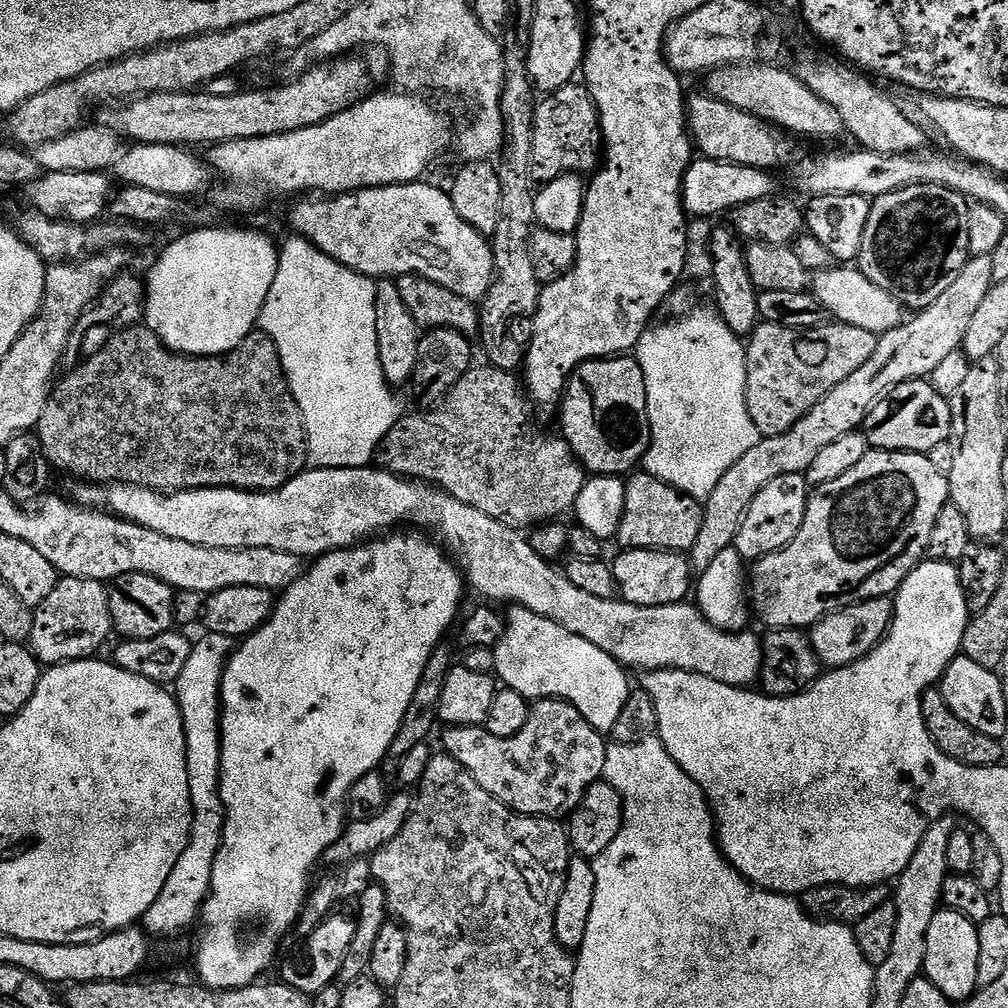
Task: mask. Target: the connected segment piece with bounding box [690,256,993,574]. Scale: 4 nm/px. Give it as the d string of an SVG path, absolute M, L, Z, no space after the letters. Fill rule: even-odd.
M972 256L966 266L962 266L962 274L954 278L950 290L938 298L930 306L919 309L913 320L905 319L900 327L883 333L876 341L876 349L865 364L858 366L846 382L834 386L818 406L814 406L790 430L777 436L765 436L759 440L726 474L722 474L722 482L714 486L714 494L703 501L704 517L702 530L698 530L698 539L690 550L690 563L697 573L703 573L714 558L722 550L733 547L736 535L742 526L742 518L762 489L770 486L774 478L782 478L782 474L807 473L810 462L830 442L842 438L842 434L861 431L864 420L880 400L885 400L898 386L911 380L931 377L950 354L961 351L966 330L970 330L970 322L978 311L978 306L986 299L992 289L991 256Z

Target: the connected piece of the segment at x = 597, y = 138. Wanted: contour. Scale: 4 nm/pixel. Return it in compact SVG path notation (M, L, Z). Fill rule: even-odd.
M573 82L562 86L557 92L545 95L536 105L532 129L532 178L537 185L554 182L565 172L592 174L599 169L605 149L604 135L600 129L600 115L596 104L583 83Z

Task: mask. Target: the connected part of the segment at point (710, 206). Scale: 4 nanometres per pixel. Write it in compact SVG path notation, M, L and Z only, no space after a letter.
M707 158L693 159L688 167L688 172L684 175L684 211L689 217L695 216L716 216L719 212L725 214L741 208L744 204L753 204L759 200L769 199L776 188L776 180L772 177L771 171L762 168L751 168L750 166L738 166L737 164L722 164L718 160L709 160Z

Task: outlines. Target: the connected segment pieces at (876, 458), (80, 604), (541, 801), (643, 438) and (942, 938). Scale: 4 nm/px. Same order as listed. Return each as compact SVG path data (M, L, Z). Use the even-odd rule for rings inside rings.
M870 450L842 478L815 489L808 497L806 518L802 518L802 530L794 534L794 542L751 565L750 608L755 619L757 616L772 630L808 630L839 608L896 593L916 565L925 559L935 522L950 500L948 477L932 458L922 452Z
M73 576L63 577L54 594L46 598L33 611L34 630L30 647L37 660L44 666L68 664L72 660L87 660L113 635L110 602L107 587L98 580L83 580Z
M537 700L528 709L526 726L514 734L514 738L494 738L487 728L454 728L449 727L444 736L443 755L454 758L454 762L462 762L466 770L498 802L523 816L543 816L545 818L564 818L579 806L586 790L591 784L603 777L606 766L606 754L609 745L604 744L605 737L568 700Z
M628 354L603 360L587 360L568 378L564 398L559 405L560 424L564 427L562 439L572 447L576 459L584 465L592 476L627 477L633 470L641 467L644 455L652 441L652 431L648 421L648 395L646 378L642 366Z
M941 910L937 912L934 922L930 922L930 930L926 934L926 958L923 975L946 998L953 1002L967 1002L980 987L978 982L978 927L962 914Z

